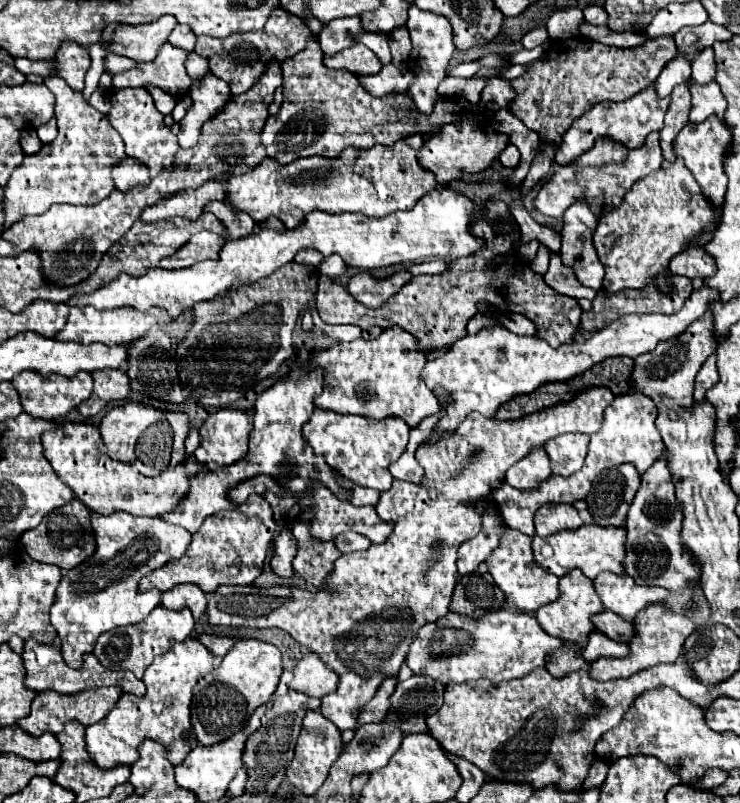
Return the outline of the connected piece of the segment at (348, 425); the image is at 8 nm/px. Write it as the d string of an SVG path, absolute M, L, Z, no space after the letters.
M314 409L314 415L304 425L304 439L312 445L316 455L322 455L326 463L348 481L360 487L388 491L394 481L388 473L388 465L404 453L408 445L408 431L408 425L398 417L376 421L360 415L338 415L334 411Z

